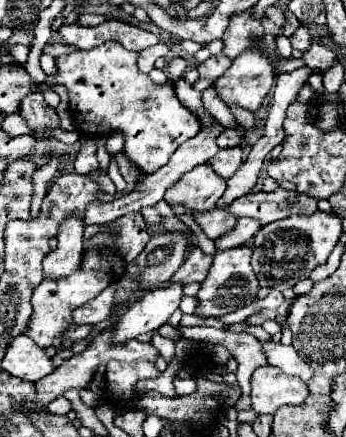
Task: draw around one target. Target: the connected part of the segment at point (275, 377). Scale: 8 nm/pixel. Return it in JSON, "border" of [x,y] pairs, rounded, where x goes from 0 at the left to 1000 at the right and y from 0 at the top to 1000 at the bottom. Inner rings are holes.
{"border":[[[780,833],[734,847],[723,883],[723,924],[746,947],[792,947],[809,929],[873,924],[890,906],[890,888],[861,860],[832,860]]]}

